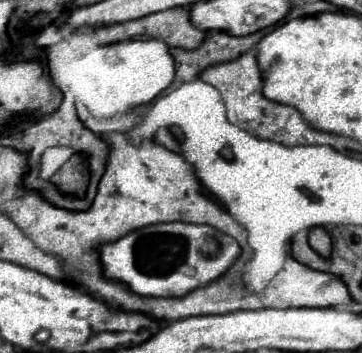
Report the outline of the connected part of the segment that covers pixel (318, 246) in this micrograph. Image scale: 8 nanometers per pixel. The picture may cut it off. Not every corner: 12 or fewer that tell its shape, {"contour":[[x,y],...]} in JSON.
{"contour":[[323,227],[309,231],[309,245],[321,255],[331,255],[331,237]]}

